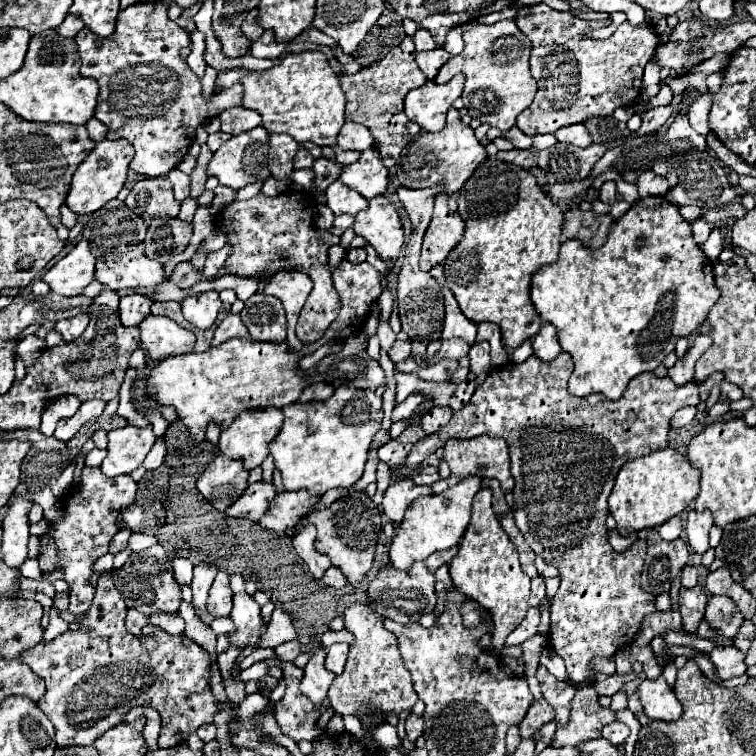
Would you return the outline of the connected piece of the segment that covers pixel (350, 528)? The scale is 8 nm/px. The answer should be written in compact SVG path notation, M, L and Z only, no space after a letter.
M352 492L352 496L344 496L340 500L336 500L334 504L330 504L324 510L312 510L296 528L292 528L288 532L290 538L294 538L294 532L298 532L298 528L302 528L302 524L314 524L318 530L318 540L314 542L314 548L318 548L318 552L326 554L334 566L338 566L350 584L358 584L366 578L366 574L372 568L374 562L374 550L376 550L376 542L380 538L382 532L382 518L380 512L372 500L372 496L368 496L368 492Z

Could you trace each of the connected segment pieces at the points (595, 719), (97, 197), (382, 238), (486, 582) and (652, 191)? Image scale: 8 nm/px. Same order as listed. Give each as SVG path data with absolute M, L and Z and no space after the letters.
M580 688L572 700L570 722L564 728L558 728L552 740L552 746L578 746L586 740L598 738L604 724L616 720L614 710L598 704L596 696L586 698L586 688Z
M102 140L94 146L94 152L78 166L78 170L72 176L70 192L66 198L66 206L76 214L92 214L98 208L102 208L108 200L116 198L122 190L128 174L128 164L134 156L134 148L128 140Z
M386 196L368 200L368 208L354 216L354 232L364 236L382 260L396 260L404 244L404 230L396 208Z
M482 488L474 496L472 520L466 528L466 534L462 534L462 540L458 544L458 554L452 558L448 568L450 568L450 578L454 582L454 588L458 588L462 594L476 600L482 608L490 610L494 620L492 650L500 652L506 636L522 622L522 616L526 616L530 578L526 576L526 572L522 572L518 550L514 548L514 544L510 544L510 536L502 532L502 526L494 516L492 492L488 488Z
M644 170L638 176L638 194L644 196L664 196L668 192L668 180L662 176L656 176L652 170Z

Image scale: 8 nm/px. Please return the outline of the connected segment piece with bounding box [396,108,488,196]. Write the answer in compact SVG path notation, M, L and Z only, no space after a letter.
M450 108L444 130L440 130L438 134L420 132L418 138L406 148L406 154L402 154L400 160L398 160L400 166L396 170L396 180L404 188L440 186L442 192L452 196L472 176L476 166L486 160L486 156L488 154L486 154L484 146L476 140L474 130L460 122L460 114L458 114L456 108Z

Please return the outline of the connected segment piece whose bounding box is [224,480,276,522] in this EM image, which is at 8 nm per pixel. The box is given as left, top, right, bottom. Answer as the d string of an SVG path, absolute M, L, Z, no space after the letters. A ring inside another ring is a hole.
M254 482L246 488L246 492L226 510L224 516L232 518L248 518L248 520L260 520L266 514L266 508L270 508L272 500L276 496L274 482Z

